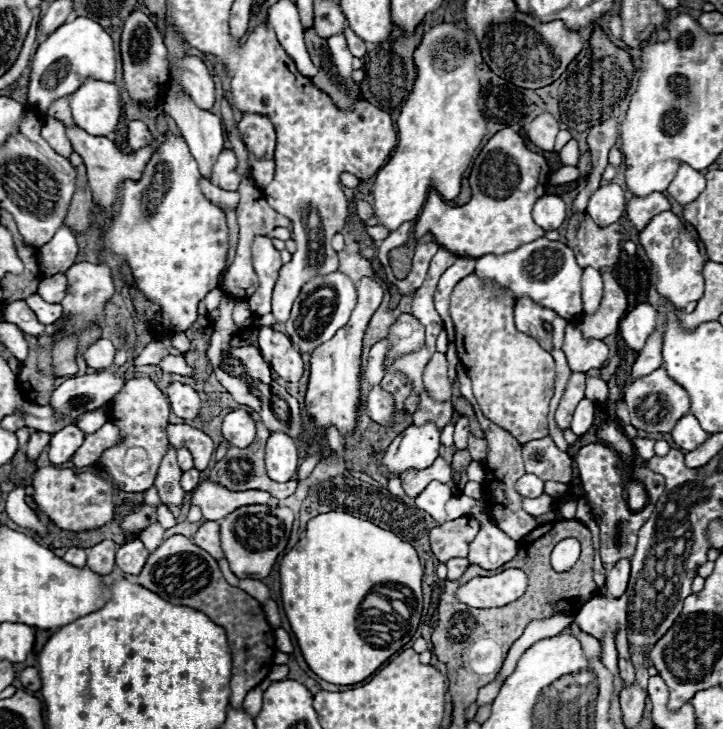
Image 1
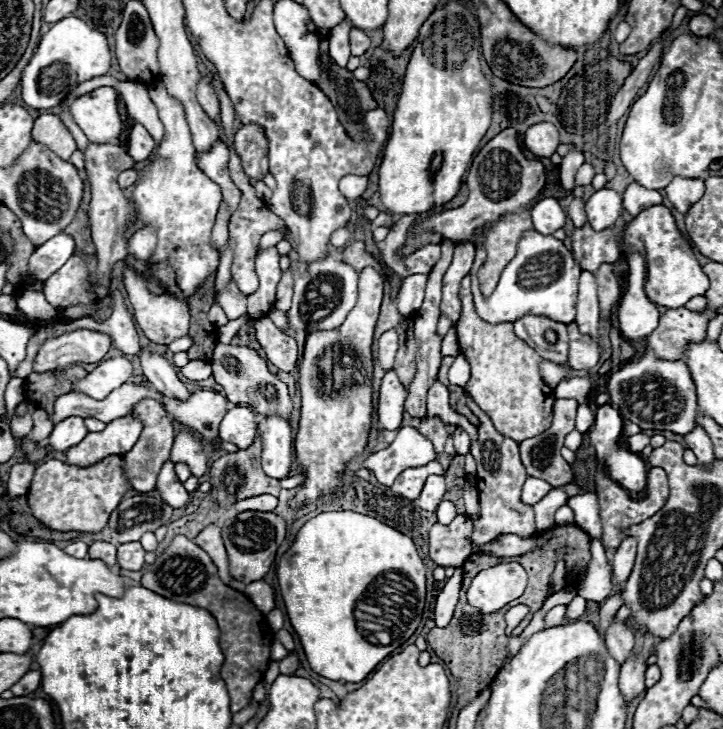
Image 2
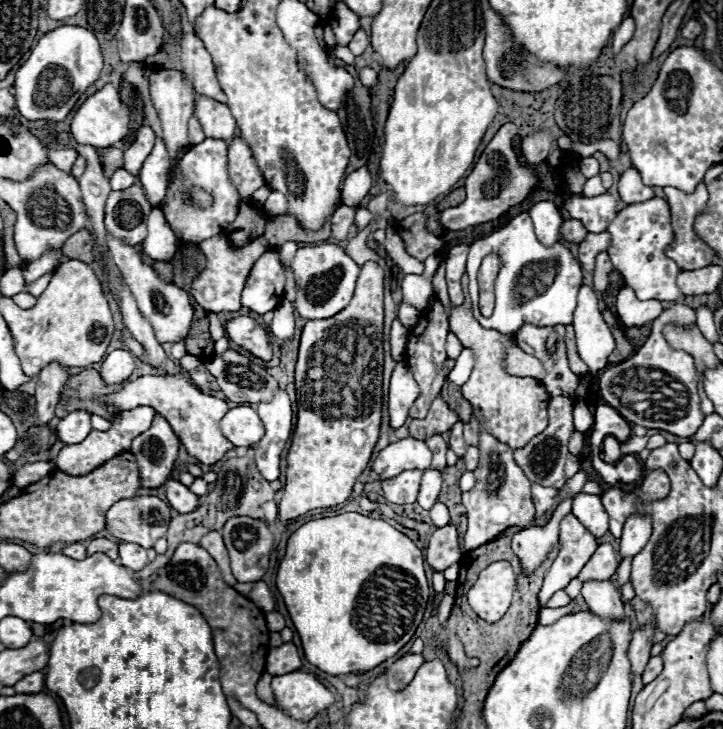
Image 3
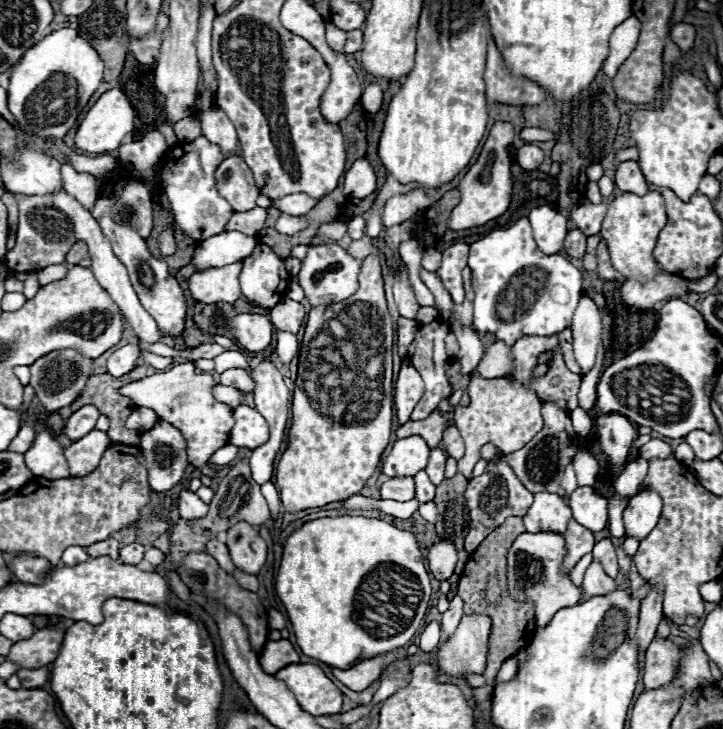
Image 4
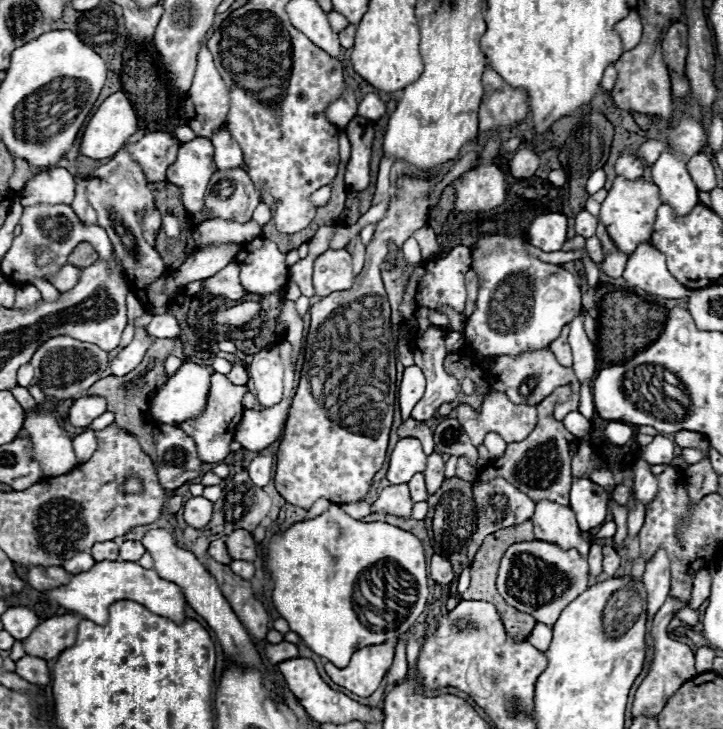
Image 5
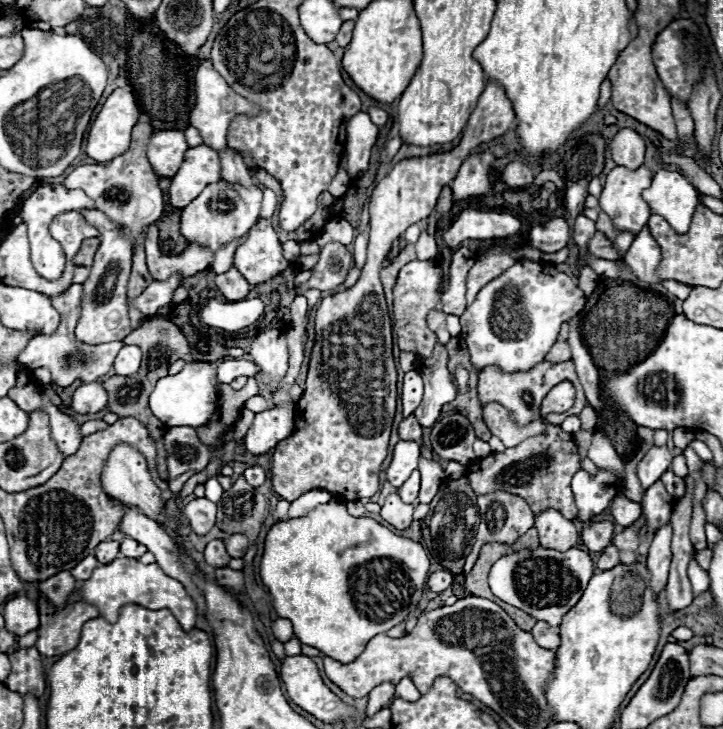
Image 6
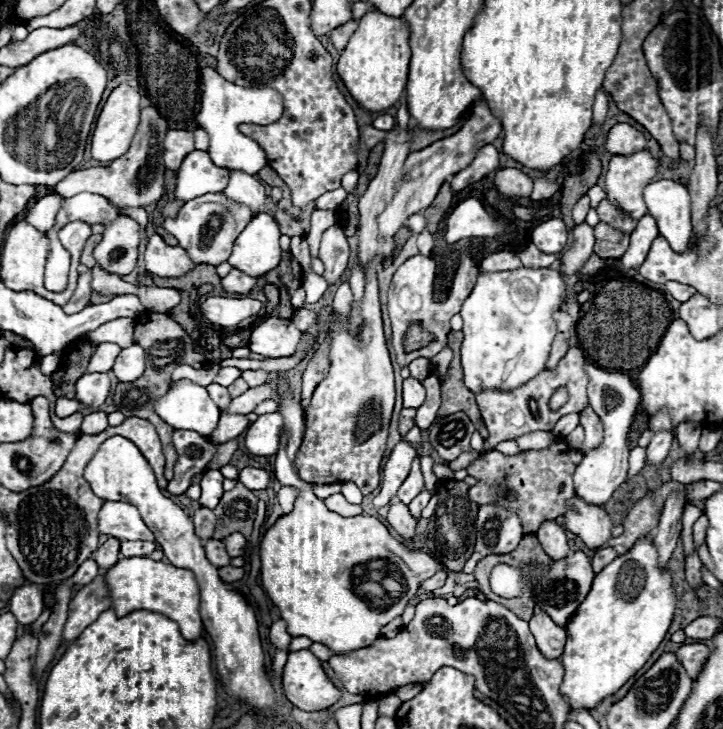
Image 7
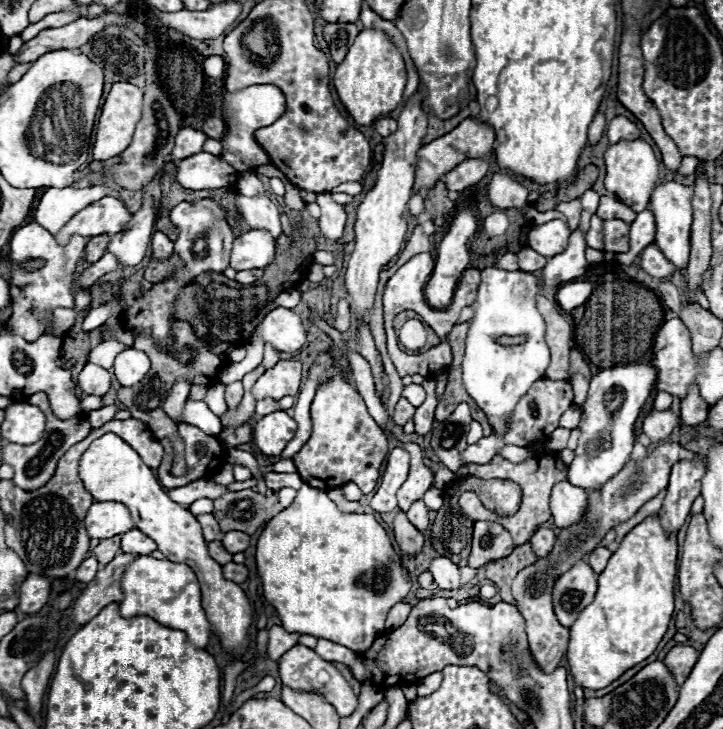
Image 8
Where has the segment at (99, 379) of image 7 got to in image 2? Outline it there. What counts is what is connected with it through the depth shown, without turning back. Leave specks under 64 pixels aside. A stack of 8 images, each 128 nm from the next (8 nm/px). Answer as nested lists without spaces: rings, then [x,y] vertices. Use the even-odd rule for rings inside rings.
[[[72,416],[54,426],[54,430],[48,438],[48,446],[52,446],[56,452],[66,452],[68,448],[72,448],[80,440],[84,440],[86,434],[88,434],[88,430],[84,426],[84,418]]]

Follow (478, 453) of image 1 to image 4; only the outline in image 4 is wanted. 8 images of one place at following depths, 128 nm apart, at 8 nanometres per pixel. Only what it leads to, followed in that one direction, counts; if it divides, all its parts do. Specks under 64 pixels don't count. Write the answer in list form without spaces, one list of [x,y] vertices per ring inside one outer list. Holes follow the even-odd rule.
[[[434,410],[426,420],[408,420],[396,430],[396,436],[422,436],[430,448],[436,448],[442,440],[442,434],[446,430],[446,418],[440,414],[440,410]]]

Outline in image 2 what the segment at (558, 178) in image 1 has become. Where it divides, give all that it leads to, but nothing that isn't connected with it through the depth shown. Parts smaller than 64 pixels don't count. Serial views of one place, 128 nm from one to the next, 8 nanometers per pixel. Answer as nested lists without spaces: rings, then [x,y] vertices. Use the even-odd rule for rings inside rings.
[[[582,164],[580,170],[578,170],[578,174],[576,174],[576,182],[578,182],[580,186],[586,186],[586,184],[592,182],[594,174],[596,174],[596,172],[594,172],[594,166],[592,166],[592,164]]]

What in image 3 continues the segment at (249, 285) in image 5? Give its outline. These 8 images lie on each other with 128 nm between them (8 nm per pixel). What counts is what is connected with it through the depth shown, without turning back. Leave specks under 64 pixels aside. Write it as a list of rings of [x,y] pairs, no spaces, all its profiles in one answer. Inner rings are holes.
[[[270,250],[252,266],[244,292],[242,306],[256,314],[266,314],[276,310],[284,292],[284,270],[278,252]]]

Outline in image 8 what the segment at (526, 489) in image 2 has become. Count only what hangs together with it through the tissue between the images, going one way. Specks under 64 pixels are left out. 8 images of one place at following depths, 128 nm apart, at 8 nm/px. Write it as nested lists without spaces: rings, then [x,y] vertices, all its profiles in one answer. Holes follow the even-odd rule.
[[[540,528],[540,530],[532,536],[530,544],[532,544],[534,554],[538,554],[538,556],[548,556],[548,554],[552,552],[554,544],[556,544],[556,532],[550,530],[550,528]]]

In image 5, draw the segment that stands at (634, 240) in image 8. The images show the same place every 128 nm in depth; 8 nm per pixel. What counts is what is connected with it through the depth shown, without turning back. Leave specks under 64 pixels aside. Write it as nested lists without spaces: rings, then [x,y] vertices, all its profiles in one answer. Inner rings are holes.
[[[640,244],[640,248],[628,258],[624,280],[630,290],[638,296],[658,296],[658,298],[688,298],[694,290],[680,284],[668,270],[664,254],[660,254],[652,244]]]

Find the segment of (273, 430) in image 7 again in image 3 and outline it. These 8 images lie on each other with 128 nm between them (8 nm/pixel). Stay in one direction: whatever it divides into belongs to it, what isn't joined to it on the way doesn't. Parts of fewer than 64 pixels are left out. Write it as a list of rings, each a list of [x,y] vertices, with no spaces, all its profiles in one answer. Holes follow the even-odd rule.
[[[284,300],[276,310],[274,310],[274,320],[272,320],[272,332],[280,340],[288,340],[294,334],[294,308],[292,302]],[[246,404],[230,408],[220,422],[220,430],[234,446],[254,446],[264,436],[264,426],[256,410]]]

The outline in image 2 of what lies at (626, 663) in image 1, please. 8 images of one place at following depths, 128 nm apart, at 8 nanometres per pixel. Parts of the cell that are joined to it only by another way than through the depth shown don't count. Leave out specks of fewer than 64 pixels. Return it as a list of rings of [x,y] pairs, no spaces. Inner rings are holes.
[[[614,620],[612,626],[608,628],[608,634],[606,634],[604,640],[606,640],[606,648],[608,648],[610,656],[614,660],[618,660],[620,664],[624,664],[628,660],[628,656],[632,654],[634,632],[626,624],[618,624]]]

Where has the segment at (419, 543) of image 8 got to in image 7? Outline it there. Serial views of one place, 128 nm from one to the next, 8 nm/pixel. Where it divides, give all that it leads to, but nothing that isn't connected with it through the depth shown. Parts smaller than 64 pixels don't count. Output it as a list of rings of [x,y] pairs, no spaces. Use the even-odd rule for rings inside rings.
[[[394,502],[390,504],[388,516],[386,520],[390,522],[390,526],[404,538],[412,538],[414,536],[414,528],[416,528],[416,518],[410,514],[408,506],[402,502]]]

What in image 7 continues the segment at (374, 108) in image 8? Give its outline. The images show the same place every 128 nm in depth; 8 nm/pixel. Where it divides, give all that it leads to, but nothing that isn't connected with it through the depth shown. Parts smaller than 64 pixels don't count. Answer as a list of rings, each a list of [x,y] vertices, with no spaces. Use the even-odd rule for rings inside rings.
[[[372,8],[360,18],[358,30],[352,34],[348,46],[342,50],[336,72],[362,108],[370,112],[380,112],[388,110],[400,100],[408,80],[410,56],[410,28],[406,20],[386,16],[380,10]]]

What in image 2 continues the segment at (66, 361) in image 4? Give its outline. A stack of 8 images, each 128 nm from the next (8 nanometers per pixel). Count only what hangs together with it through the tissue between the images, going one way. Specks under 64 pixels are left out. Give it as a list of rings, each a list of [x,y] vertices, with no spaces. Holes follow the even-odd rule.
[[[42,408],[36,410],[32,416],[34,416],[34,428],[32,428],[32,432],[28,434],[28,438],[34,440],[36,444],[42,444],[42,442],[50,436],[50,432],[52,432],[54,426],[52,426],[46,410],[42,410]]]

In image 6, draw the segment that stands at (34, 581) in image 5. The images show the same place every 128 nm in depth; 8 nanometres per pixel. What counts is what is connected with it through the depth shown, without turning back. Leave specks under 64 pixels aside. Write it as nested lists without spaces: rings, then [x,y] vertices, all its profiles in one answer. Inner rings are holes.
[[[58,572],[58,574],[54,574],[54,576],[50,576],[50,578],[42,580],[42,582],[38,582],[38,588],[40,588],[40,592],[44,592],[44,594],[54,602],[54,606],[60,610],[60,608],[64,608],[68,596],[72,594],[74,584],[76,584],[76,580],[72,578],[70,572]]]

